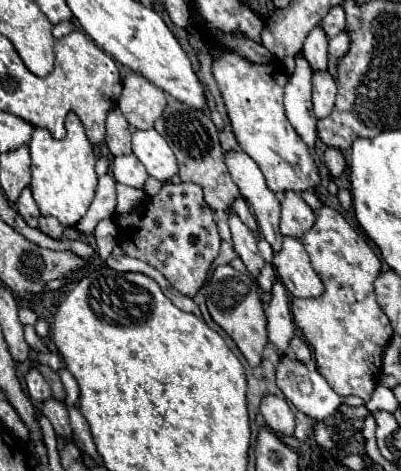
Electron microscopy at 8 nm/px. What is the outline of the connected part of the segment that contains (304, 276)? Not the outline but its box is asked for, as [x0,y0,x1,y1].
[273,236,323,298]

